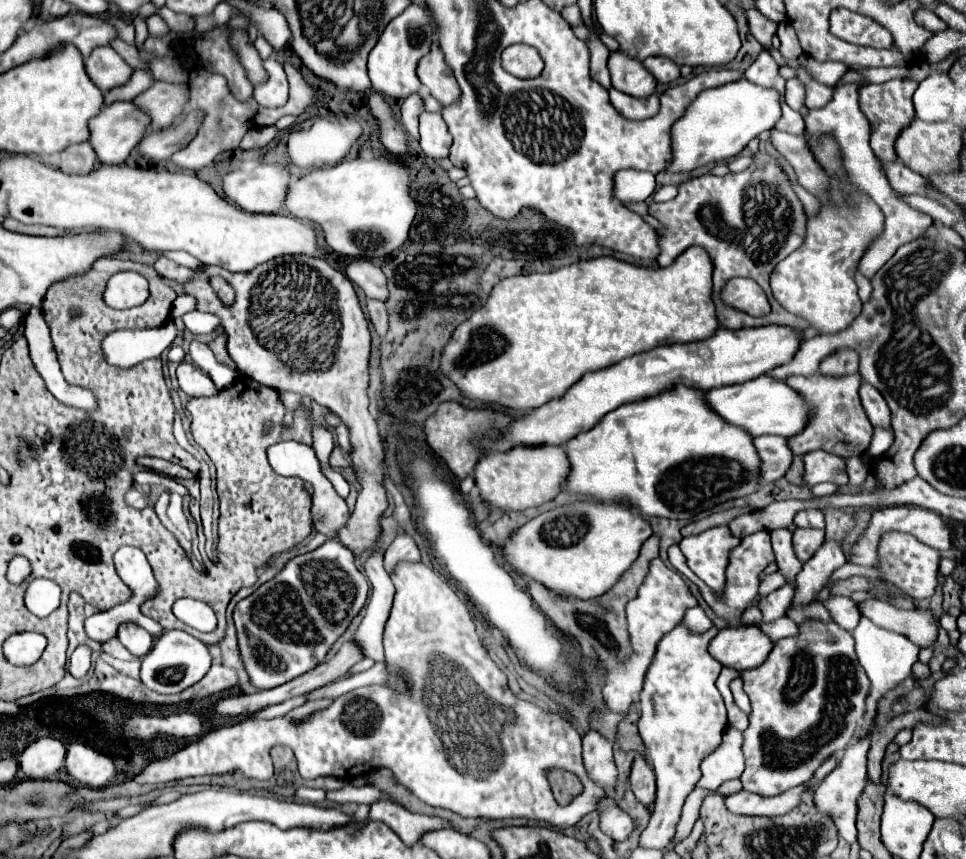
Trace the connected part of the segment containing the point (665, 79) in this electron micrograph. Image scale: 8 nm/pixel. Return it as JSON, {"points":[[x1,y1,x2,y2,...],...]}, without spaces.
{"points":[[646,58,644,62,642,62,652,74,654,74,654,78,658,80,658,82,662,82,662,84,670,84,672,80,676,80,678,76,680,76,680,66,678,64,674,64,672,60,668,60,668,58]]}

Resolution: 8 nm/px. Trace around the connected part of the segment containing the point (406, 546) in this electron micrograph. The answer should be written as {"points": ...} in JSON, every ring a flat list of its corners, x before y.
{"points":[[400,534,384,554,384,570,392,576,396,564,400,562,420,562,420,550,408,534]]}

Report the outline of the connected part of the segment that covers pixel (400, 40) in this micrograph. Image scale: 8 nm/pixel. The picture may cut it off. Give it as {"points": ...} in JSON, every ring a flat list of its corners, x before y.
{"points":[[410,4,400,16,396,16,384,28,378,44,372,48,368,56,368,74,372,80,372,88,396,100,404,100,410,94,420,92,422,84,416,76,416,68,420,58,430,52,434,42,432,38,434,38,434,22,430,10,422,4]]}

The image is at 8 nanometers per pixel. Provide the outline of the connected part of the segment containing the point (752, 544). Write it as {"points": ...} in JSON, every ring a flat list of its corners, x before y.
{"points":[[764,530,764,532,754,532,752,536,742,538,740,546,734,548,734,550,732,550,732,556,730,556,730,564,728,564,728,570,726,570,726,578,728,578,728,580,726,580,724,596,716,598,716,596,712,596,710,588,708,588,702,580,698,580,696,574,686,566,686,558,684,558,684,554,680,552,678,546,670,546,670,548,668,548,668,558,670,558,670,564,672,564,680,574,684,574,690,582,694,582,694,584,698,586,702,598,704,598,706,604,714,610,714,614,716,614,718,618,726,620,728,626,732,626,732,628,740,628,740,626,744,626,744,622,742,622,742,614,750,608,752,600,758,596,760,572,762,572,770,562,774,562,772,546,770,546,770,532,768,532,768,530]]}

